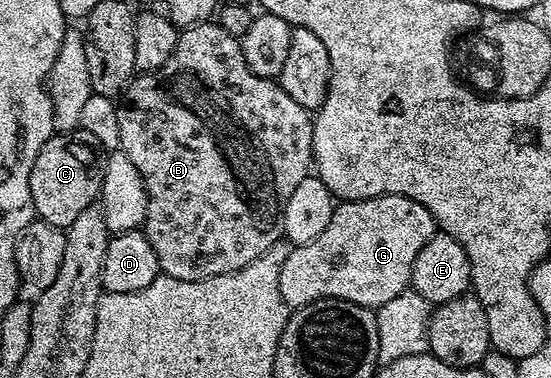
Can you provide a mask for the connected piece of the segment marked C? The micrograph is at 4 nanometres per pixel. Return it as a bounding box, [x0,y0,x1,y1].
[29,127,103,231]

